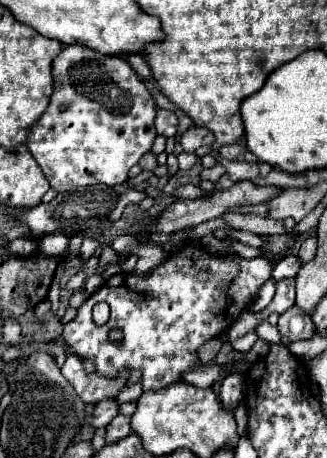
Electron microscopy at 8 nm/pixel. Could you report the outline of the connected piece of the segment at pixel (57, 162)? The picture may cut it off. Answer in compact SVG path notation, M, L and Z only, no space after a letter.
M65 45L61 55L53 61L53 79L55 91L49 103L49 111L37 121L33 133L29 133L27 149L43 169L51 187L59 193L75 191L79 187L105 183L105 185L121 185L127 181L127 173L139 159L151 151L151 145L157 137L153 119L155 119L155 103L143 85L143 79L131 69L131 65L115 55L103 55L85 45Z

